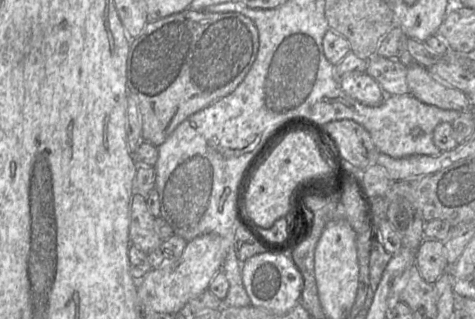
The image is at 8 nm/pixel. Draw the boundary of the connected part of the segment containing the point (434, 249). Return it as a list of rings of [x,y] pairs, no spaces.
[[[425,238],[415,252],[415,265],[423,279],[434,284],[448,268],[443,242]]]

